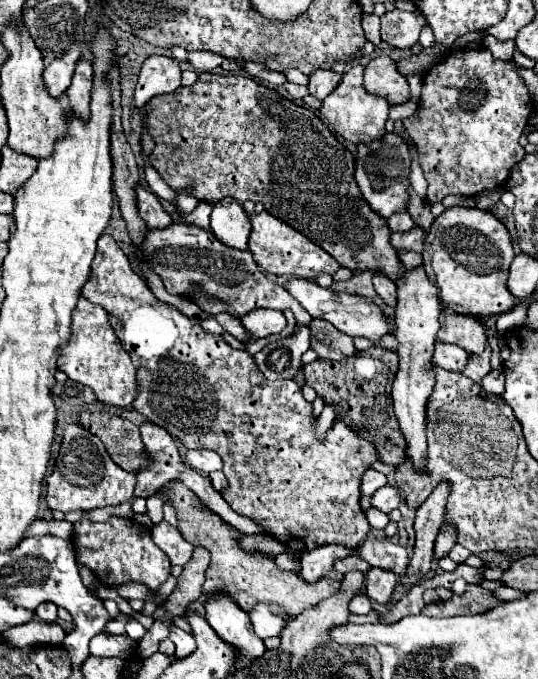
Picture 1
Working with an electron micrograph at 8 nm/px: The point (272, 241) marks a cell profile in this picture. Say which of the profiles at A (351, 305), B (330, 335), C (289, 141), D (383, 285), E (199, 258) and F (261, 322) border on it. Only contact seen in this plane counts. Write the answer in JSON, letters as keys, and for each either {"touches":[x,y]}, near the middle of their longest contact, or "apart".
{"A":{"touches":[300,277]},"B":"apart","C":{"touches":[304,235]},"D":"apart","E":{"touches":[256,262]},"F":"apart"}

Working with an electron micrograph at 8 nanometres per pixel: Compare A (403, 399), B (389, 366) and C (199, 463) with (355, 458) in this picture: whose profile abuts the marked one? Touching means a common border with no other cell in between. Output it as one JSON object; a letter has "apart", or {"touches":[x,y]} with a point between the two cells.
{"A":"apart","B":{"touches":[360,434]},"C":{"touches":[211,450]}}

